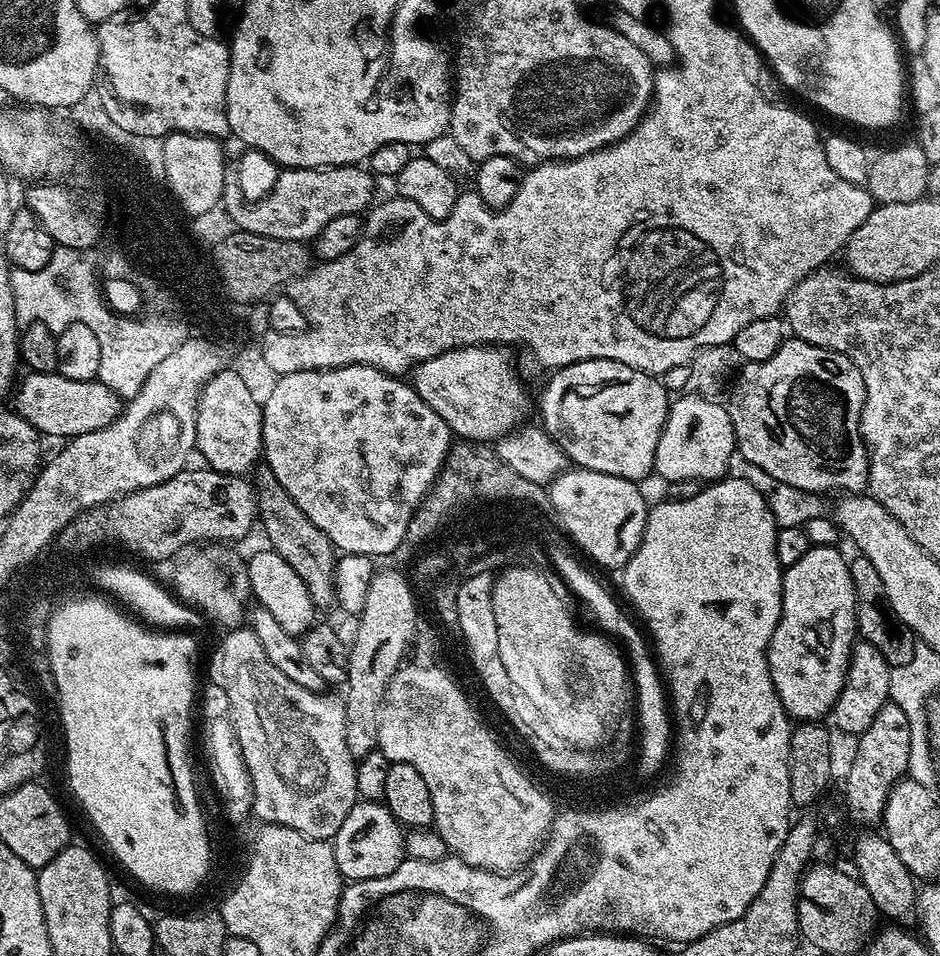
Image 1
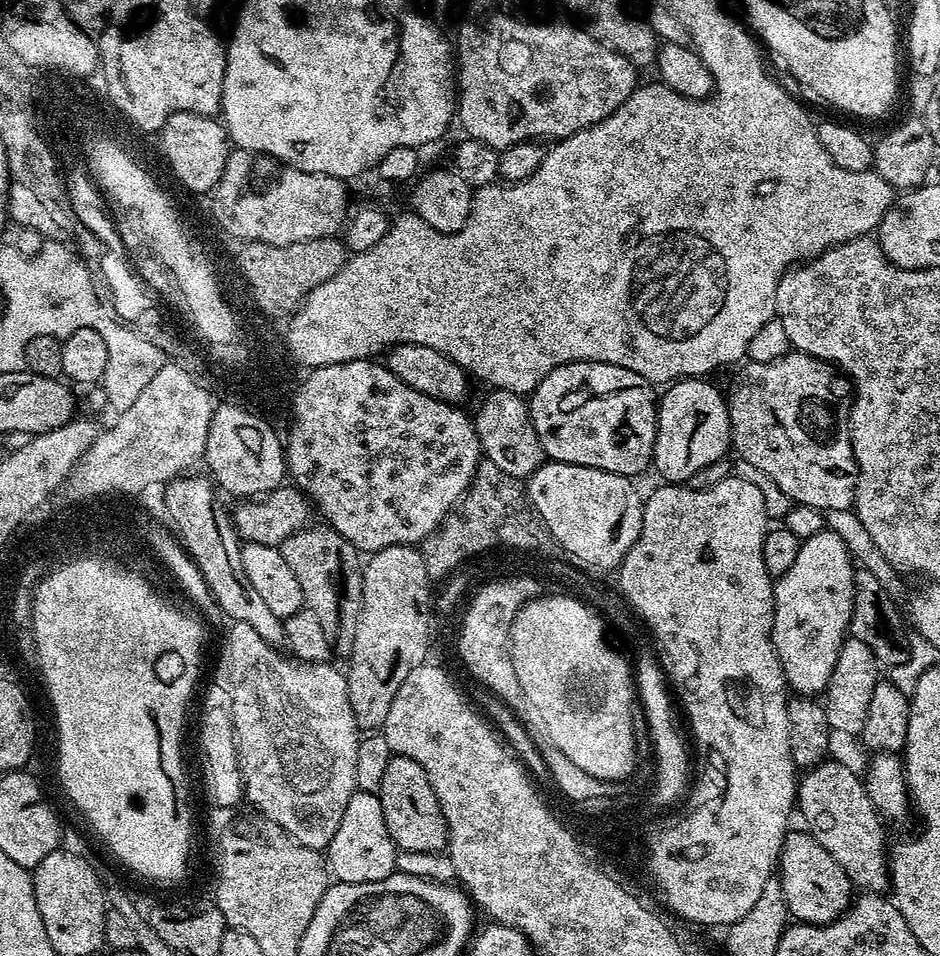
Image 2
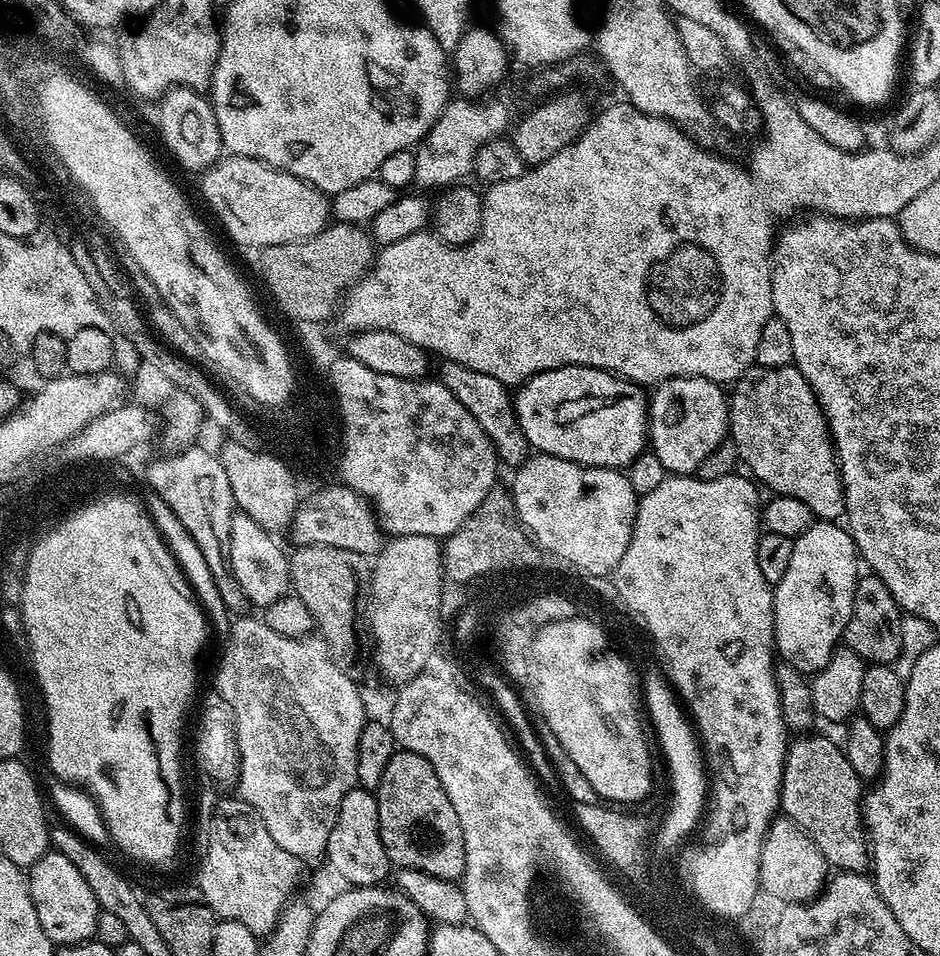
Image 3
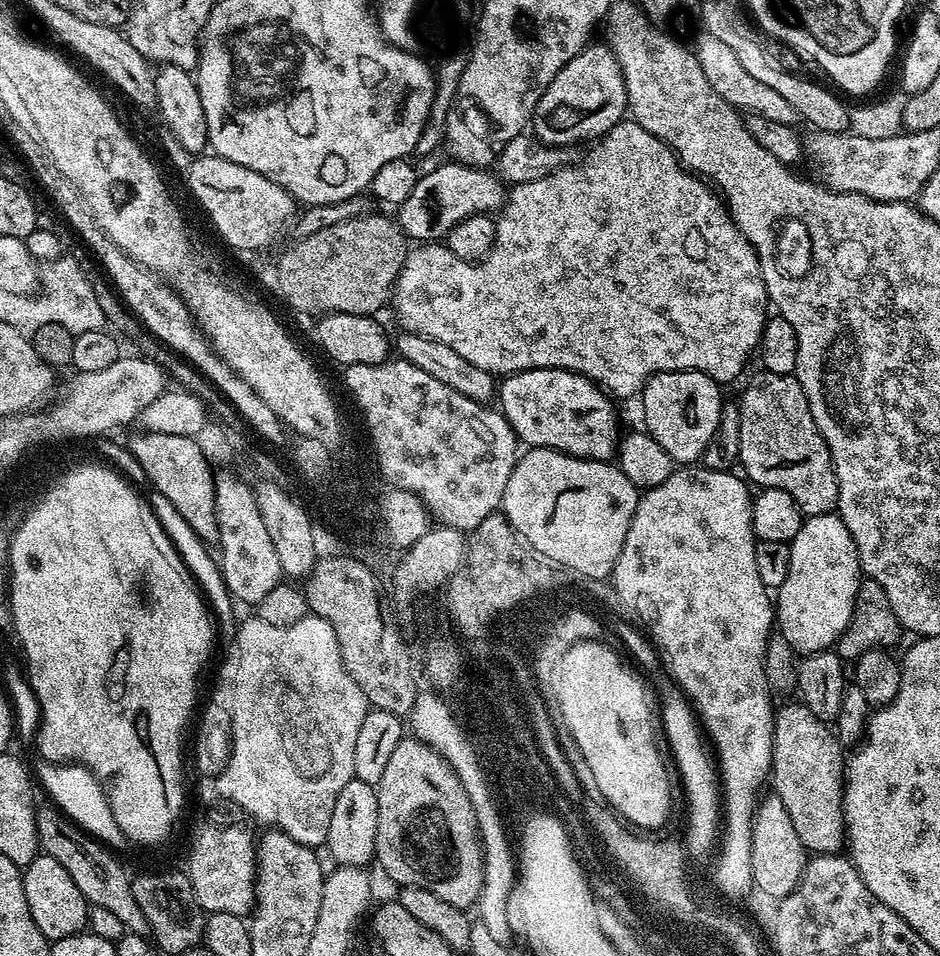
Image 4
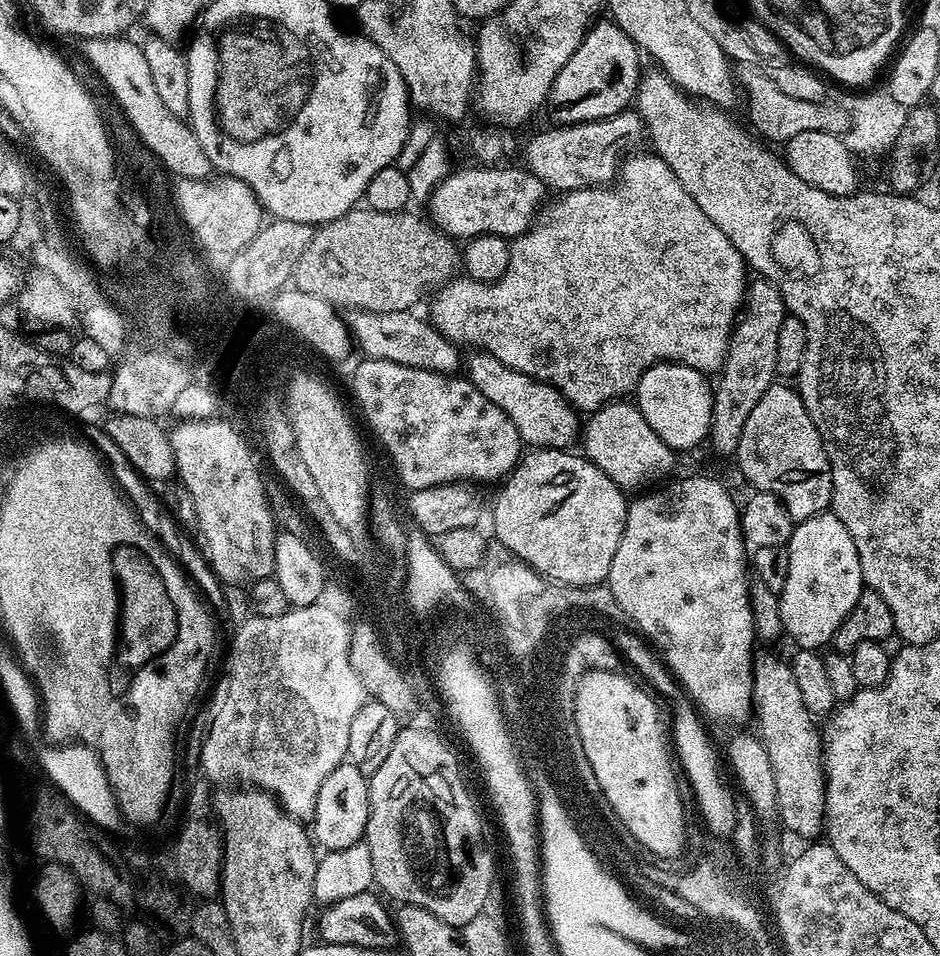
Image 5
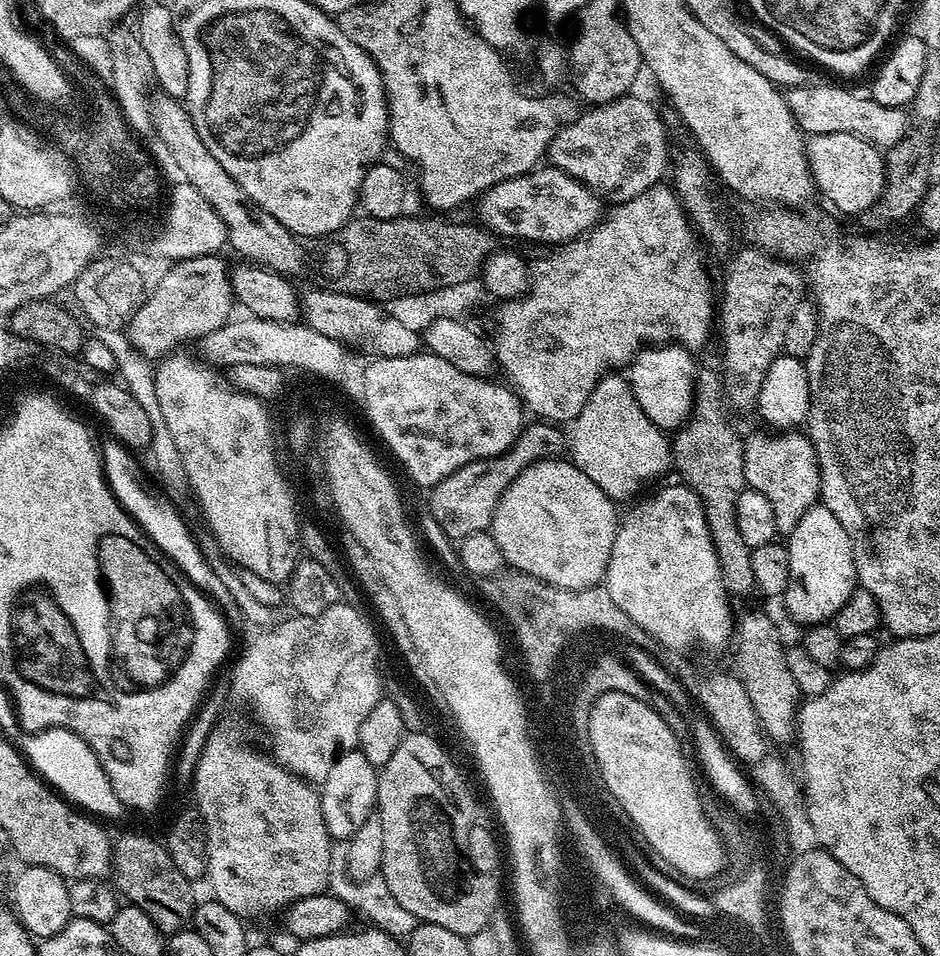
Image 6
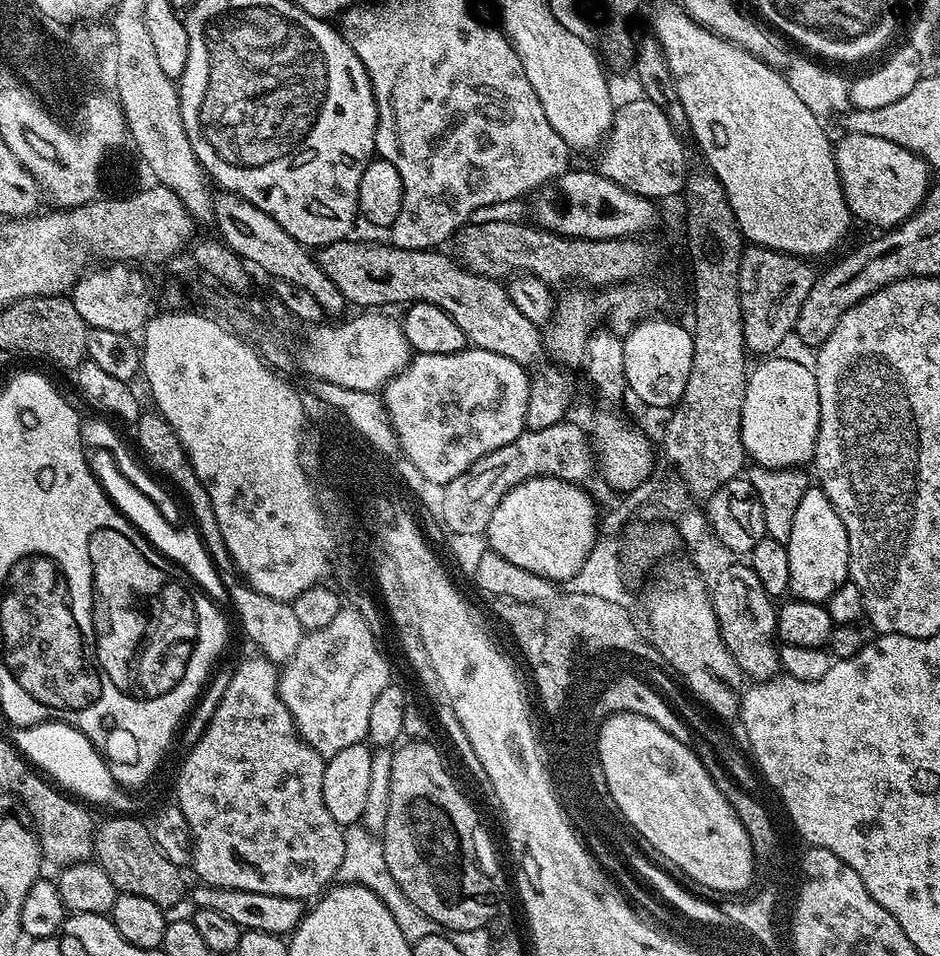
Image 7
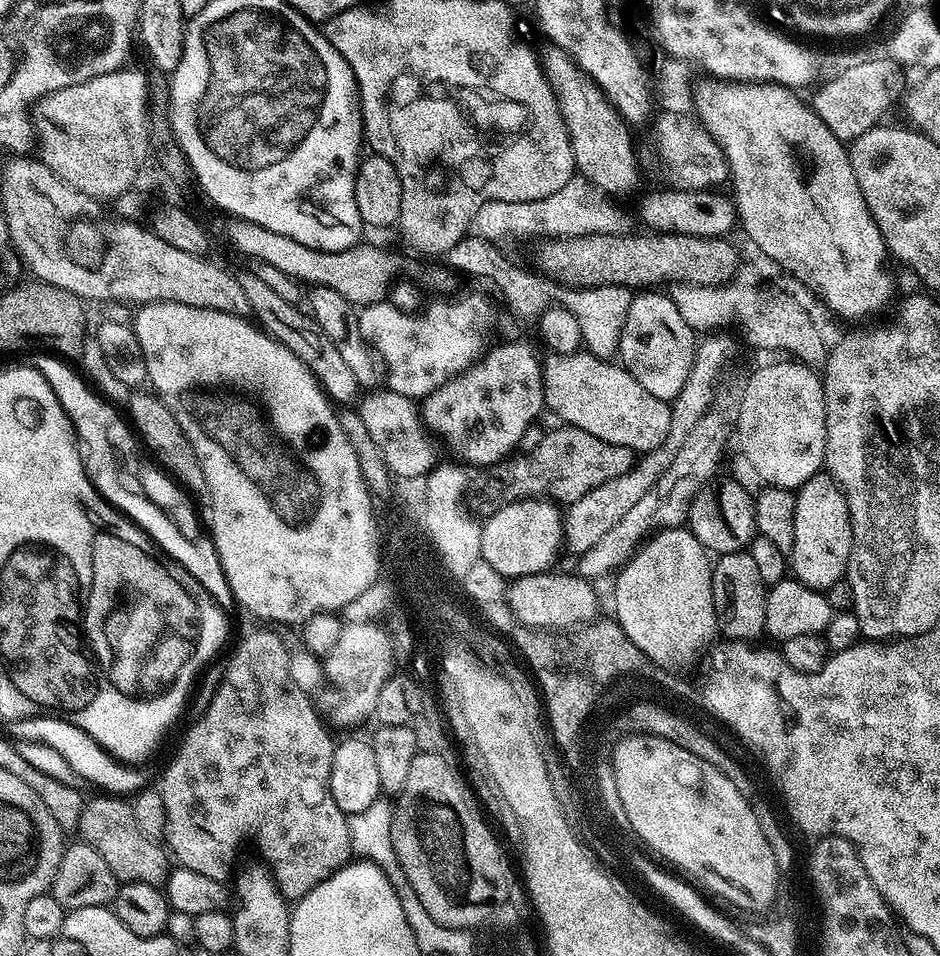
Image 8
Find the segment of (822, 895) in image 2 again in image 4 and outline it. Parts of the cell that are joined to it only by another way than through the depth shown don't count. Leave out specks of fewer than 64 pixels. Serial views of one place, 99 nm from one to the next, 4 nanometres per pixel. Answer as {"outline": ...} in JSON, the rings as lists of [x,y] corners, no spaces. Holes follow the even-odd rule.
{"outline":[[[774,794],[765,795],[757,803],[750,838],[750,870],[754,888],[777,898],[789,896],[799,886],[809,859],[809,853],[794,831],[794,822],[790,822],[790,814],[786,814],[786,806],[782,806],[782,798]]]}

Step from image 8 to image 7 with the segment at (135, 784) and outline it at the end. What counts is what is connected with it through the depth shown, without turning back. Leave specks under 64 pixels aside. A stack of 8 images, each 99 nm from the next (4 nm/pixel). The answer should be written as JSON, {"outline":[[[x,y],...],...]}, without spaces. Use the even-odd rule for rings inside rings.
{"outline":[[[49,721],[28,728],[15,727],[12,732],[10,739],[21,755],[73,797],[89,805],[112,804],[112,810],[122,814],[137,811],[138,800],[134,797],[136,795],[118,784],[110,774],[106,759],[81,731],[66,723]]]}

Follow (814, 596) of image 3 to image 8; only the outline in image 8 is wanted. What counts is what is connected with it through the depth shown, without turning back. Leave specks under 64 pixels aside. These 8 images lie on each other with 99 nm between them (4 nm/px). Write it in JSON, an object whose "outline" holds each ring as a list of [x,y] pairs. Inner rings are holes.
{"outline":[[[821,470],[795,493],[794,546],[790,553],[790,572],[806,587],[826,590],[845,579],[852,549],[852,527],[846,500],[827,471]]]}

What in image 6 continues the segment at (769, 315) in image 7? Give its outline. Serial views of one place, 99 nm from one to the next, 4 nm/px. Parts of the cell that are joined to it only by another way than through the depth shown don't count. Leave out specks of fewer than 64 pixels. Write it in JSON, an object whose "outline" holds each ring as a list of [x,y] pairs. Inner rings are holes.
{"outline":[[[747,247],[733,254],[724,276],[724,297],[718,300],[718,324],[724,327],[724,395],[733,413],[752,412],[757,407],[766,372],[784,351],[790,314],[806,292],[805,281],[795,267],[768,255],[763,248]]]}

